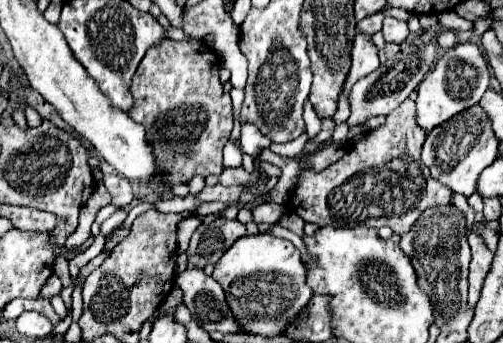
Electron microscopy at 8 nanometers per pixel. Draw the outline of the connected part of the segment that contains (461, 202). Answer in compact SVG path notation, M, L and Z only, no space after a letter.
M453 193L452 195L452 201L453 204L459 209L460 211L463 211L463 213L466 216L467 219L467 227L470 228L470 230L473 230L472 227L472 218L474 218L474 209L471 208L467 202L467 198L461 194Z

